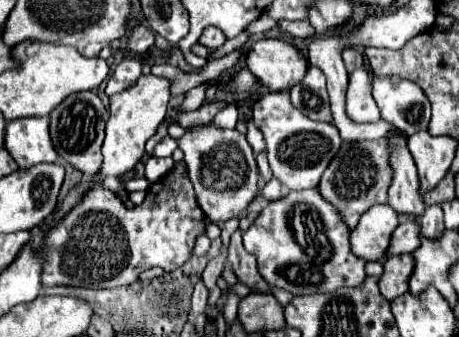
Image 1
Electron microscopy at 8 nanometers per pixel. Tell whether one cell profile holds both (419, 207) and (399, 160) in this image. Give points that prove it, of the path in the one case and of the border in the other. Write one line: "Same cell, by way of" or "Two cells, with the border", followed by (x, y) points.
Same cell, by way of (407, 190)

